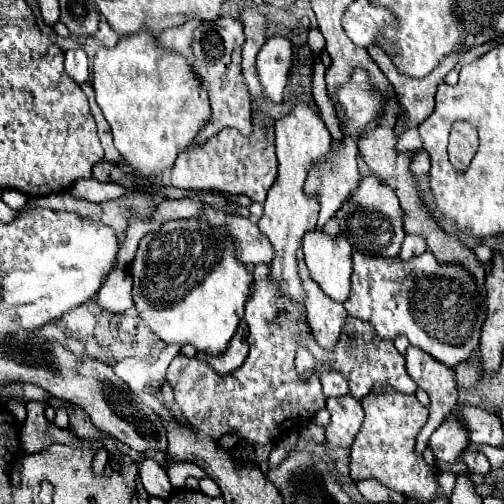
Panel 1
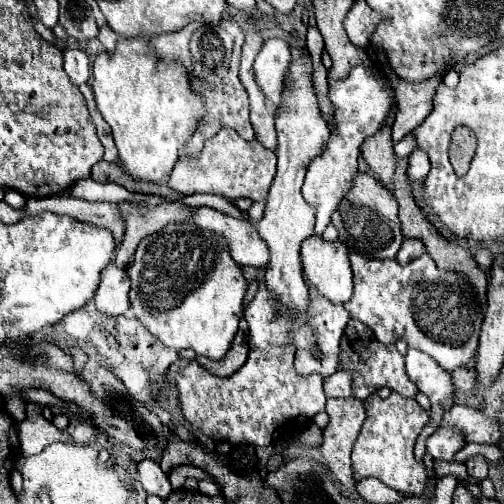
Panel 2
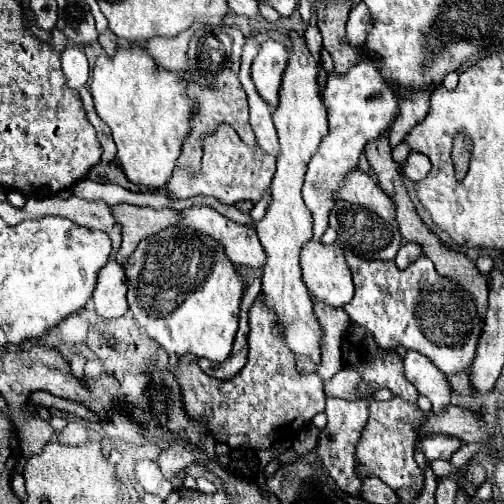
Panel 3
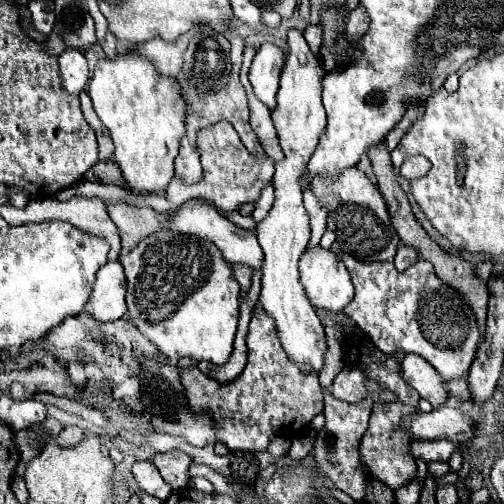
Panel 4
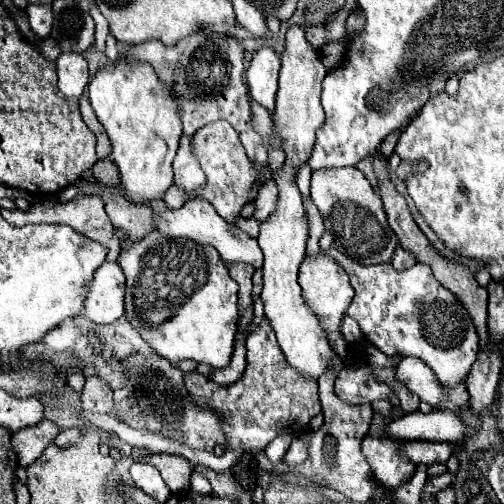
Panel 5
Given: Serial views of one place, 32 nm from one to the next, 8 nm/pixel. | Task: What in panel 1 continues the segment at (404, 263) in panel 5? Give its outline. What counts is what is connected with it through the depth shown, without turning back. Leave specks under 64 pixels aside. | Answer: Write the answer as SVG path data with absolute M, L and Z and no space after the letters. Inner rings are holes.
M406 236L404 242L402 242L402 248L400 248L400 254L398 258L400 260L410 260L412 256L420 256L424 254L428 248L426 248L426 240L422 236Z

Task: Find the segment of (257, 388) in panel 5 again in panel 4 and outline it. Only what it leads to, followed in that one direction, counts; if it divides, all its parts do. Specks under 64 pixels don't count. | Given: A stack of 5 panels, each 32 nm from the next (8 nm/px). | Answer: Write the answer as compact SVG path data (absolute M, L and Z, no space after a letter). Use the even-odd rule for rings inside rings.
M254 312L248 332L248 364L230 384L220 384L204 376L196 366L180 370L186 398L196 412L208 412L216 418L218 436L230 450L260 452L276 436L294 436L310 424L310 418L322 412L322 388L318 378L302 374L284 354L272 318L266 312Z

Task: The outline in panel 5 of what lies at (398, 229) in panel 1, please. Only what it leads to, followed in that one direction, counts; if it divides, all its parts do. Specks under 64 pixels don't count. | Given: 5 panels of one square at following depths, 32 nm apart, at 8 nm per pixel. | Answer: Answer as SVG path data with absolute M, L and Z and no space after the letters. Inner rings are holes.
M332 168L312 174L312 202L324 216L326 226L332 228L332 248L340 250L362 266L390 262L398 240L392 228L388 228L386 214L380 196L374 194L370 182L358 168Z

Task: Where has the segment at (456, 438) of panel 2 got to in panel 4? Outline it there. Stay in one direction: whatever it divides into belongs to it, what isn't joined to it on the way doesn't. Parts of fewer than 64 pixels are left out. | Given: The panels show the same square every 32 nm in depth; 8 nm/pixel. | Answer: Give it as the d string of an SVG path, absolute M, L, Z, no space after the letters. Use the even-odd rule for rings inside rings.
M414 440L410 444L410 454L414 460L422 458L424 462L448 462L452 452L458 448L456 442L450 440Z

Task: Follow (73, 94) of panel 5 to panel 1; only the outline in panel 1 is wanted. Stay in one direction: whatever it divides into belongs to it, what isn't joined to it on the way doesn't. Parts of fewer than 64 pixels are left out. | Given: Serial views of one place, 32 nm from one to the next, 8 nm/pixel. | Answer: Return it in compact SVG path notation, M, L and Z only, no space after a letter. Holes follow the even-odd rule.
M76 48L76 50L66 50L64 52L66 60L64 60L64 68L66 68L66 74L76 82L76 84L84 84L88 80L88 56L82 48Z

